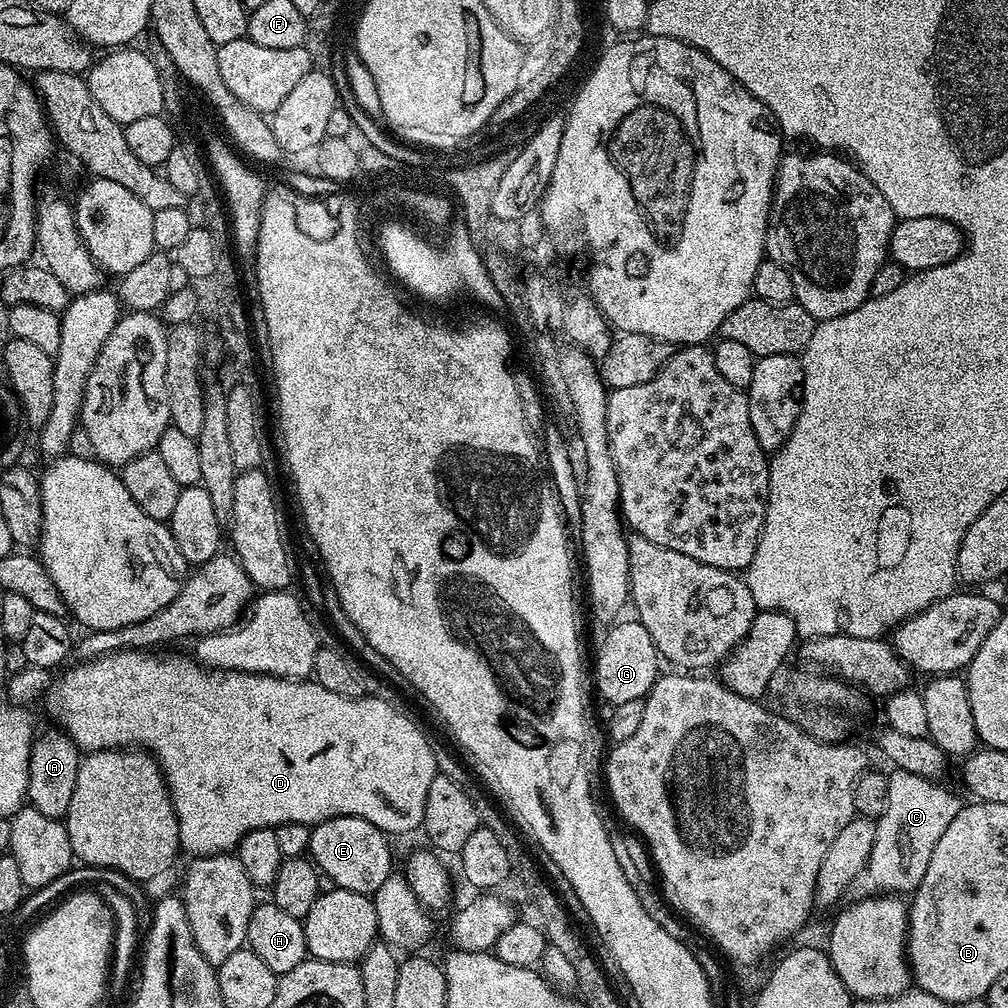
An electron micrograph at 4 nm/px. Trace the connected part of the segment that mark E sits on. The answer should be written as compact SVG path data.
M339 816L338 818L330 818L312 828L307 855L312 863L320 869L321 873L334 878L337 888L345 888L363 896L372 896L378 890L378 886L382 886L382 882L386 882L386 878L393 875L394 872L394 868L392 868L392 848L388 845L388 840L389 837L383 830L370 822L366 822L366 818Z

